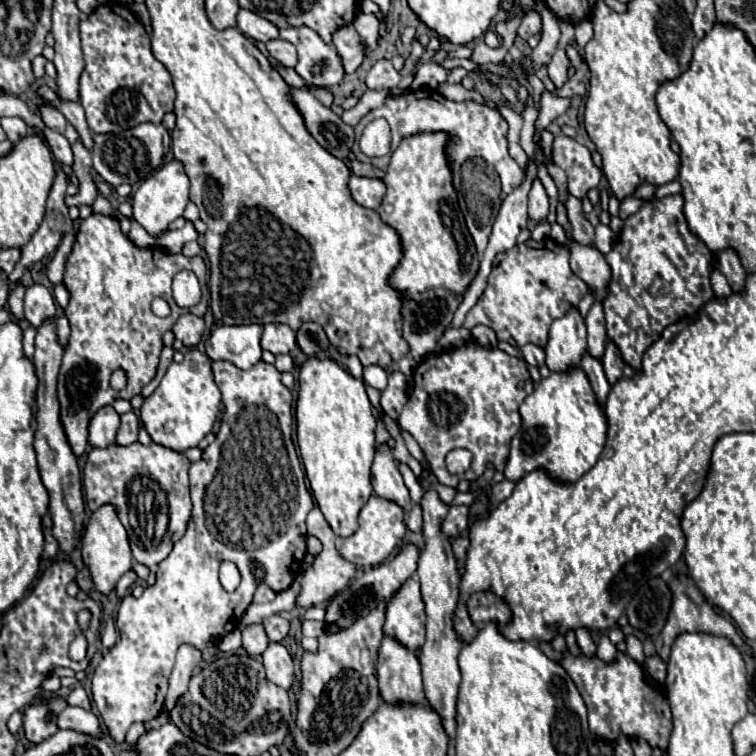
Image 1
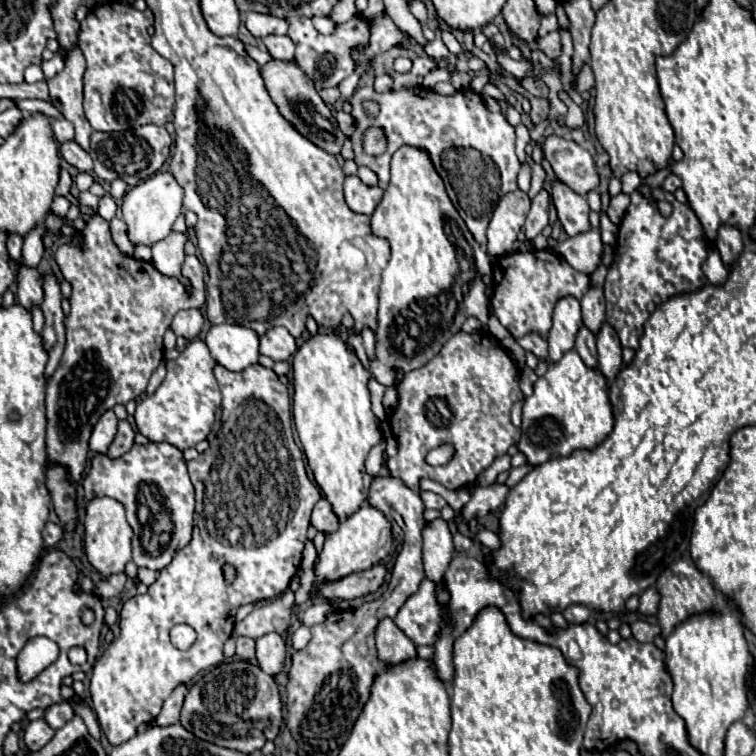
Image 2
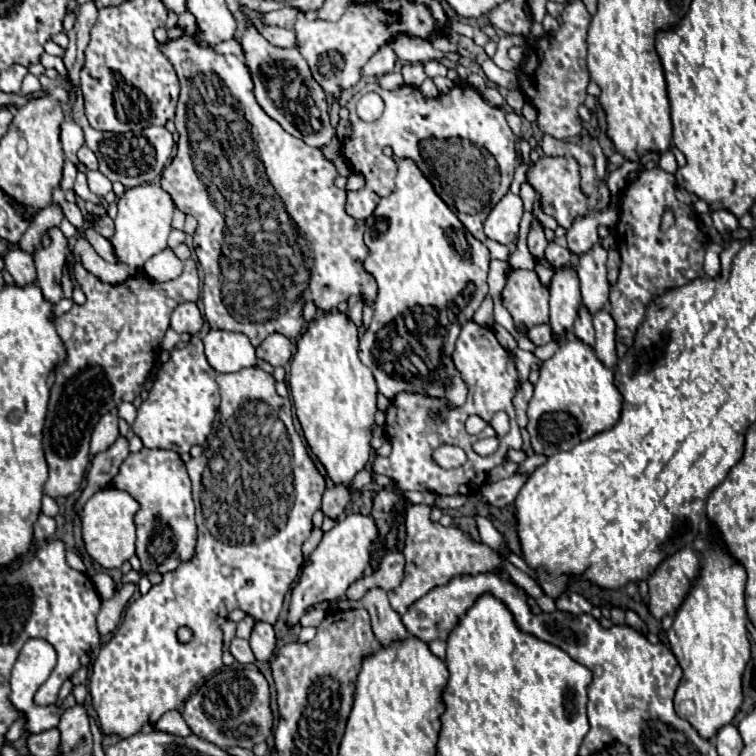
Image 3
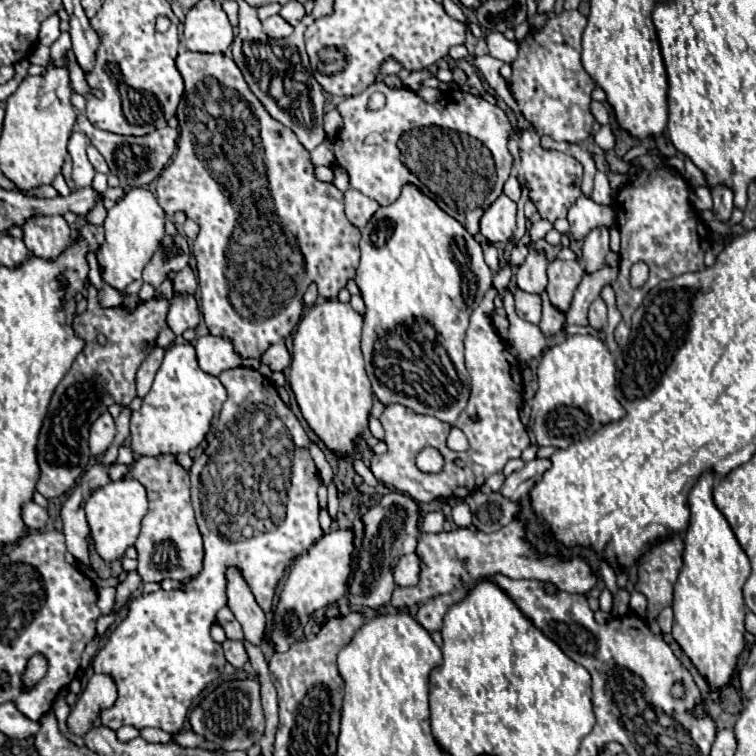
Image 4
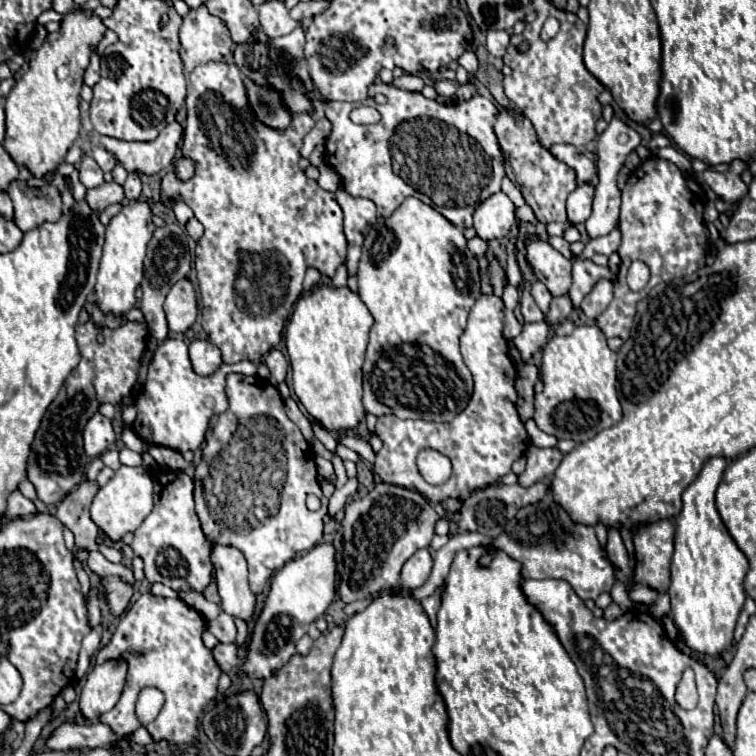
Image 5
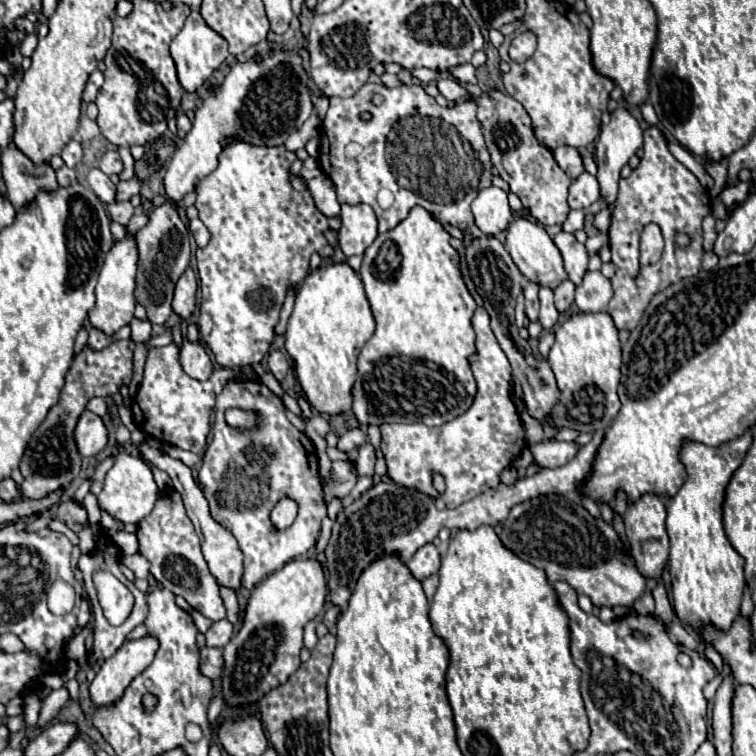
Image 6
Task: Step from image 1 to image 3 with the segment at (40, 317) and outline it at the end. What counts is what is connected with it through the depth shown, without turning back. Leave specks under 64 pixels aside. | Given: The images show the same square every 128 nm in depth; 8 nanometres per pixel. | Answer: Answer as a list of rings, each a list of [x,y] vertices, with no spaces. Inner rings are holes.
[[[12,248],[4,254],[4,264],[18,286],[36,284],[36,268],[30,254],[22,252],[20,248]]]

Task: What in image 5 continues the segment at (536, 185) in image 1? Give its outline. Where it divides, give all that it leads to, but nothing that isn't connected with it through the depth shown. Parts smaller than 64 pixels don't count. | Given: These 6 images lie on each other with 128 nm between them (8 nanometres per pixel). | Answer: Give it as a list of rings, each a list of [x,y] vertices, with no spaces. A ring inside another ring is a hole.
[[[536,280],[536,282],[532,284],[532,288],[530,288],[530,294],[532,294],[532,298],[536,300],[536,304],[540,306],[540,310],[546,314],[546,312],[548,312],[548,304],[550,304],[550,300],[552,300],[552,294],[548,292],[548,288],[546,288],[540,280]]]

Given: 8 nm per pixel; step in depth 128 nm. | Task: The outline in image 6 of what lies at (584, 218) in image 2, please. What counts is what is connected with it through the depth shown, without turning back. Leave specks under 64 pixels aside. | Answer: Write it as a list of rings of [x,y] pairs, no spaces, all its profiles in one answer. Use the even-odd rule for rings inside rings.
[[[498,90],[486,92],[484,96],[476,98],[476,102],[478,118],[484,126],[484,138],[488,142],[488,148],[490,144],[498,144],[498,148],[502,150],[502,164],[508,172],[508,184],[512,192],[522,200],[524,210],[540,224],[562,224],[570,212],[566,202],[570,178],[556,164],[552,152],[536,140],[530,116],[522,108],[522,104]]]

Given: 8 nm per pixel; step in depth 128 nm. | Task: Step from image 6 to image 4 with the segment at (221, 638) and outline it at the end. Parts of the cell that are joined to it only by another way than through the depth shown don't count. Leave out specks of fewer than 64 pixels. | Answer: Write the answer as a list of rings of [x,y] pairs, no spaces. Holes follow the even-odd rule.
[[[238,620],[226,622],[226,624],[224,624],[224,630],[226,630],[226,636],[228,636],[230,640],[242,640],[242,638],[244,638],[244,634],[242,634],[242,626],[240,626]]]

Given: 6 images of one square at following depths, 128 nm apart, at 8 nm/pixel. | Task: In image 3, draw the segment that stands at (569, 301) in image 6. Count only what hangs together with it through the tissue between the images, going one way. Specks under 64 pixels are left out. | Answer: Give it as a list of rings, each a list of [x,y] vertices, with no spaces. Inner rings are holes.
[[[542,260],[535,265],[536,273],[545,286],[549,286],[554,275],[554,268],[547,260]],[[540,324],[540,326],[532,326],[526,334],[536,346],[544,346],[552,340],[552,332],[550,332],[550,326],[548,324]]]

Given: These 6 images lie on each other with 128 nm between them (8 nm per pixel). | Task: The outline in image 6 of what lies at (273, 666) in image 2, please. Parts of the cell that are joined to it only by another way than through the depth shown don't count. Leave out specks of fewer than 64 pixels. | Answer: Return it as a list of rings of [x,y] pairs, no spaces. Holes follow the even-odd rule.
[[[142,444],[140,446],[140,452],[146,460],[150,460],[152,464],[156,464],[160,470],[168,472],[168,476],[172,478],[174,482],[174,488],[182,494],[184,498],[184,506],[186,506],[186,512],[190,516],[190,520],[194,522],[194,528],[196,528],[196,534],[200,536],[202,540],[202,552],[204,552],[204,558],[208,562],[208,568],[210,572],[214,574],[214,578],[218,580],[220,586],[226,586],[226,588],[232,588],[232,590],[238,590],[240,588],[240,582],[242,582],[242,574],[244,574],[244,554],[240,550],[240,546],[236,544],[236,538],[226,530],[222,528],[220,524],[216,524],[216,520],[212,520],[210,512],[208,512],[208,502],[204,500],[204,494],[202,490],[198,488],[198,484],[194,482],[192,474],[190,474],[190,468],[184,466],[180,460],[174,460],[170,458],[168,454],[162,454],[158,450],[154,450],[152,446],[148,444]]]

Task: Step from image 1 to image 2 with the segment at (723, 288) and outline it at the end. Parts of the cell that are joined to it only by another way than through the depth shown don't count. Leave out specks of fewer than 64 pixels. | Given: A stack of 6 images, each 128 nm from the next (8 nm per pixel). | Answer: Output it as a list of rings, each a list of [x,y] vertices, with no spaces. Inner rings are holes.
[[[712,250],[708,254],[708,260],[704,262],[704,274],[706,274],[708,282],[714,284],[714,286],[722,286],[724,280],[728,278],[728,270],[726,270],[726,266],[720,260],[718,250]]]

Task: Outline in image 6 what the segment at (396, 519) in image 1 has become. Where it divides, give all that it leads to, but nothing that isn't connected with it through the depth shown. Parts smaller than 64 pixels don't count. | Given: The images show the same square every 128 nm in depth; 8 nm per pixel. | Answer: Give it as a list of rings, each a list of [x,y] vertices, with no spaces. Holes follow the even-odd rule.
[[[312,558],[290,560],[252,590],[242,628],[224,648],[226,666],[222,672],[222,696],[226,704],[258,702],[264,692],[284,684],[284,680],[296,672],[300,666],[302,628],[322,612],[326,594],[324,568]]]

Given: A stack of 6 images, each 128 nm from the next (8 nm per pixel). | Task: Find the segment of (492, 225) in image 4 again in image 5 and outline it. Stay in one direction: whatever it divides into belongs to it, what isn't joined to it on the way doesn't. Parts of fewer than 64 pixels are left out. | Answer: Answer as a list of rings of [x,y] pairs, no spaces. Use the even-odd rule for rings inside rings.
[[[504,192],[480,202],[474,212],[474,228],[482,240],[506,238],[514,226],[514,204]]]

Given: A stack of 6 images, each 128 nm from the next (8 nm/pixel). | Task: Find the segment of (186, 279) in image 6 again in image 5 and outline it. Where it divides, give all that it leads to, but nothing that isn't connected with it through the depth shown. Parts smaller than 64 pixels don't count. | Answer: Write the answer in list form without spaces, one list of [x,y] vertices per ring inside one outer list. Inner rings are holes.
[[[188,278],[178,280],[170,292],[166,294],[164,300],[164,312],[168,320],[168,328],[172,332],[184,334],[196,320],[198,316],[198,306],[196,306],[196,294]]]

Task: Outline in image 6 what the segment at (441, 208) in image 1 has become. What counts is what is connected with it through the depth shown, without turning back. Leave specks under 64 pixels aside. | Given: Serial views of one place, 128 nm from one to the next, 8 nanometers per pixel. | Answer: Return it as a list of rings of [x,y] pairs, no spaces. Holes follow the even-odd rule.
[[[414,206],[396,228],[380,234],[366,248],[360,278],[376,320],[376,332],[364,344],[364,356],[358,356],[360,378],[354,386],[352,404],[358,422],[376,426],[384,422],[422,422],[426,426],[440,426],[464,414],[476,394],[476,380],[468,364],[468,356],[474,352],[470,318],[476,302],[464,284],[460,256],[450,246],[450,234],[444,226],[428,210]]]

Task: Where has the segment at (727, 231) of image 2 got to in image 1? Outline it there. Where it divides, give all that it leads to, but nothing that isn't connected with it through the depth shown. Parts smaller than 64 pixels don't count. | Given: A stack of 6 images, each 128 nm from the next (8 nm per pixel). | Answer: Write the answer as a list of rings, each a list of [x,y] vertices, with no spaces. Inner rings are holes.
[[[722,250],[716,254],[716,268],[726,276],[730,288],[734,292],[742,292],[744,290],[744,282],[746,282],[746,270],[740,264],[740,258],[736,256],[734,250]]]

